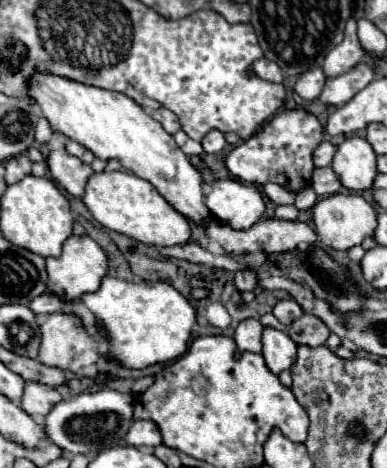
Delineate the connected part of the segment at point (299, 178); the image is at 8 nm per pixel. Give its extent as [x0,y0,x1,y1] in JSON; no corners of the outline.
[225,110,323,190]

